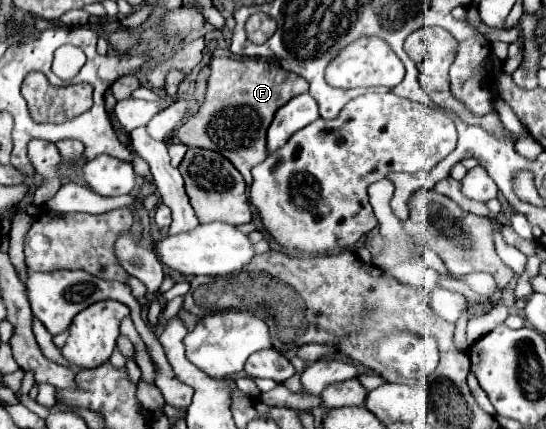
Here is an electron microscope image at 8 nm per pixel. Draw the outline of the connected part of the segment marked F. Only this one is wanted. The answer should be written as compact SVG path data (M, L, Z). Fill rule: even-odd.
M221 57L211 61L207 99L195 117L189 117L177 131L187 147L211 149L227 157L251 185L251 167L267 157L267 129L273 115L299 93L307 93L309 83L279 65L261 59Z

